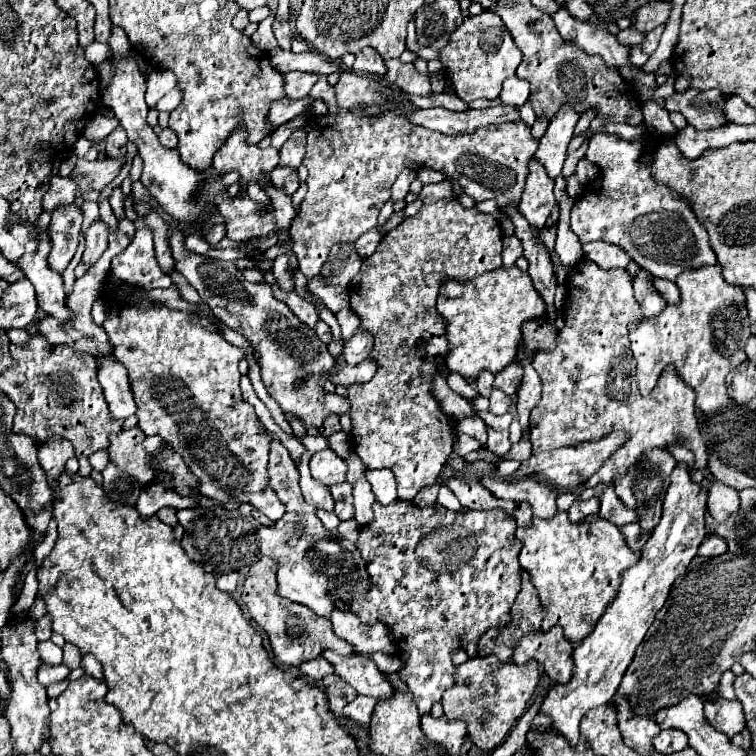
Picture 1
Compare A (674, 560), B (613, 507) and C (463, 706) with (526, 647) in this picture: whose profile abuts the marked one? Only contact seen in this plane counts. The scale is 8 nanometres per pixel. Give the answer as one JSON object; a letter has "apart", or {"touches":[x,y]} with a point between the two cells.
{"A":{"touches":[572,670]},"B":"apart","C":{"touches":[527,661]}}

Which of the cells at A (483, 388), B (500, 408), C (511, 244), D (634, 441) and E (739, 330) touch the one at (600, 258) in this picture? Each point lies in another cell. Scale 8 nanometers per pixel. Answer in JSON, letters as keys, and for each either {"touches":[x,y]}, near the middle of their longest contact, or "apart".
{"A":"apart","B":"apart","C":"apart","D":{"touches":[602,267]},"E":"apart"}

